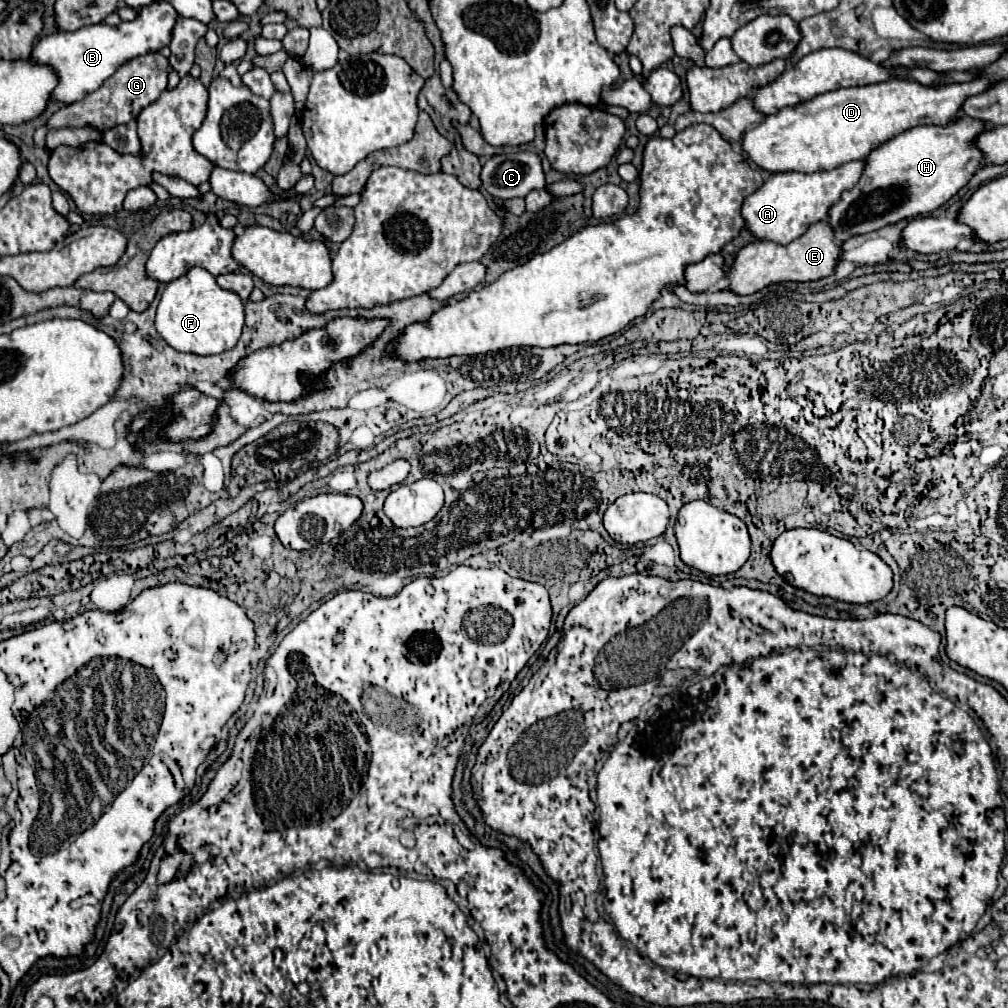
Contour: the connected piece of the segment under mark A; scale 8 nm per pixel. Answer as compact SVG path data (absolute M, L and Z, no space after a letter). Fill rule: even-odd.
M847 162L833 170L803 174L803 172L777 172L771 174L765 184L745 198L741 206L741 216L745 228L757 240L771 240L775 244L789 244L799 238L811 224L825 220L827 210L841 198L845 190L851 190L863 170L863 162Z

